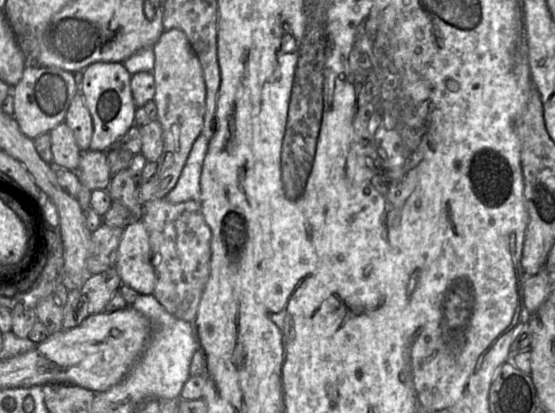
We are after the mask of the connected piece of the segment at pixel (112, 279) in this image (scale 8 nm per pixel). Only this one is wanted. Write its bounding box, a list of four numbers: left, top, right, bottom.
[80,267,121,315]

